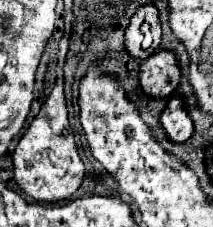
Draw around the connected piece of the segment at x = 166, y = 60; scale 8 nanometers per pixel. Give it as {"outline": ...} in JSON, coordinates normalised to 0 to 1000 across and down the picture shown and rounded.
{"outline":[[[732,220],[657,291],[657,379],[695,423],[779,432],[845,379],[836,247],[808,220]]]}

